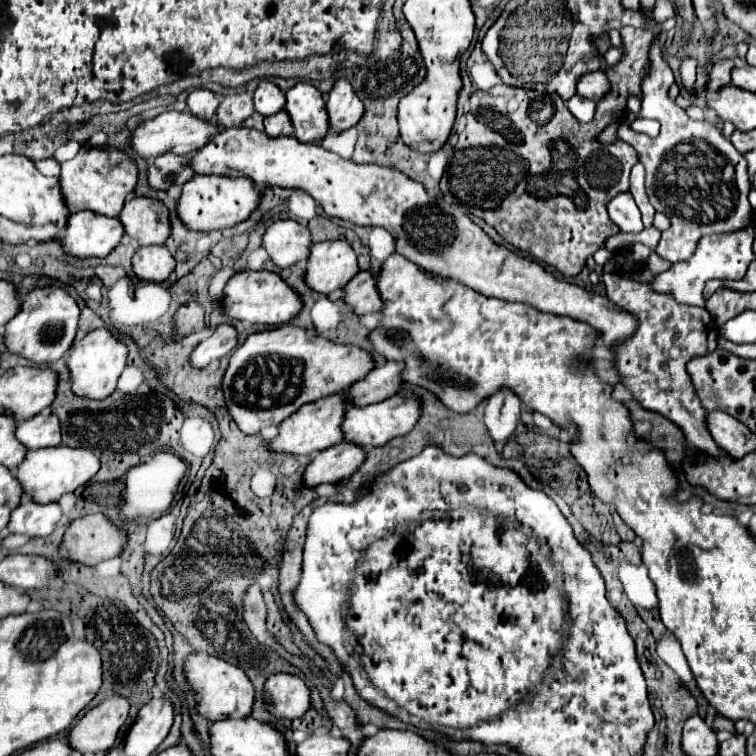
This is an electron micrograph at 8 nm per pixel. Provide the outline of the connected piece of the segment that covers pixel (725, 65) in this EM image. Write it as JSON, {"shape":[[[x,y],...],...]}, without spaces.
{"shape":[[[718,60],[712,68],[710,68],[710,74],[708,74],[708,90],[720,90],[722,86],[730,84],[730,72],[734,68],[734,60]]]}

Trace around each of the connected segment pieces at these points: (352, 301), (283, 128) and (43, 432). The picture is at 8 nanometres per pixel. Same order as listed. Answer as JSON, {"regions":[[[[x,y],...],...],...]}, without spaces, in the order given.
{"regions":[[[[358,272],[346,286],[342,298],[356,316],[364,316],[368,312],[378,314],[382,310],[382,300],[378,298],[378,290],[374,288],[374,276],[370,272]]],[[[278,112],[272,116],[264,118],[264,132],[270,138],[278,138],[278,136],[290,136],[292,134],[292,126],[290,126],[290,118],[286,118],[286,112]]],[[[48,410],[40,412],[38,416],[34,416],[26,422],[20,422],[16,426],[16,438],[28,450],[58,446],[60,444],[58,418],[54,418]]]]}

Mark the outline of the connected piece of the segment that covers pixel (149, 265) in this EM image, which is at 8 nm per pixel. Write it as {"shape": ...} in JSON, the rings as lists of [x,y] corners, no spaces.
{"shape":[[[142,246],[132,256],[132,270],[140,280],[164,282],[174,272],[174,258],[166,246]]]}

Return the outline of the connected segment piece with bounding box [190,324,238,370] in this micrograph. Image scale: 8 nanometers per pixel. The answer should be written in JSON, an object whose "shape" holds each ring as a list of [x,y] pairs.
{"shape":[[[220,324],[212,336],[208,336],[204,342],[200,342],[194,352],[190,354],[190,366],[196,370],[204,370],[212,360],[224,358],[228,352],[236,348],[236,328],[230,324]]]}

